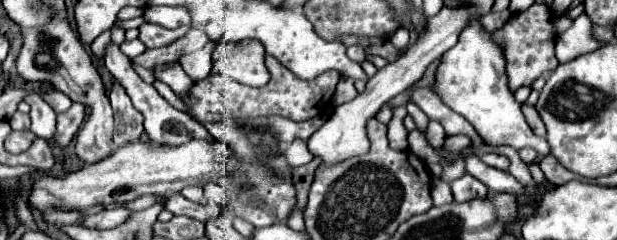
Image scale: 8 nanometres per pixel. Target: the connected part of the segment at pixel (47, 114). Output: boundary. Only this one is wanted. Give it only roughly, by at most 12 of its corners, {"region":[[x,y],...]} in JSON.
{"region":[[35,91],[31,105],[31,131],[41,139],[55,133],[55,111]]}

